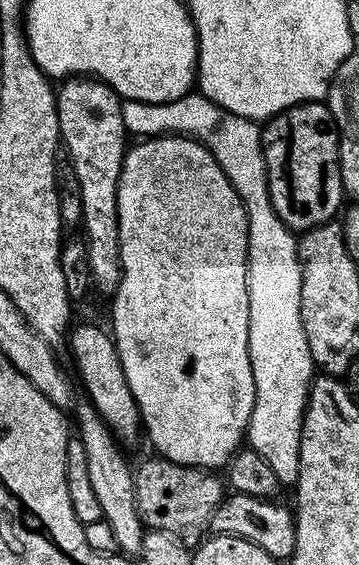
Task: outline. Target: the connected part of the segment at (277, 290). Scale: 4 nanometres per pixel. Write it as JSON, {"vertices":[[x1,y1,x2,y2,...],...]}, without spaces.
{"vertices":[[200,92,185,94,171,102,141,102,128,98,122,102,122,112,127,135,162,136,169,132,201,142,208,152,212,152,216,164,220,164,224,176,228,176,232,188,236,188,246,206,246,283,250,301,248,348,256,384,248,446,268,460,279,483,297,483,302,417,306,414,306,401,310,395,310,383,316,377,316,367,312,352,308,352,308,340,300,316,302,269,298,263,298,238,295,231,288,229,280,216,276,216,270,203,259,123,220,108]]}

